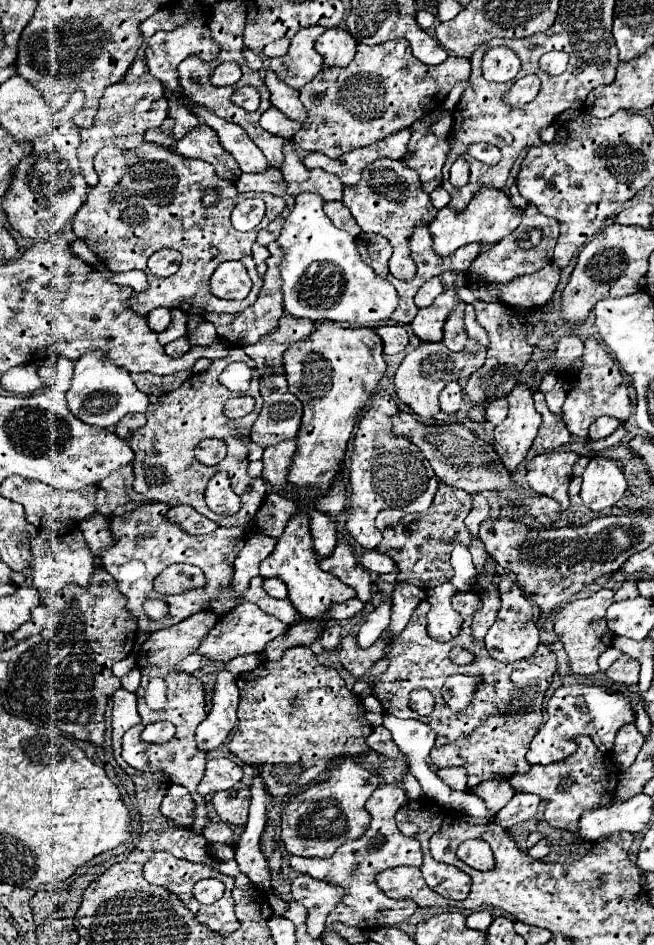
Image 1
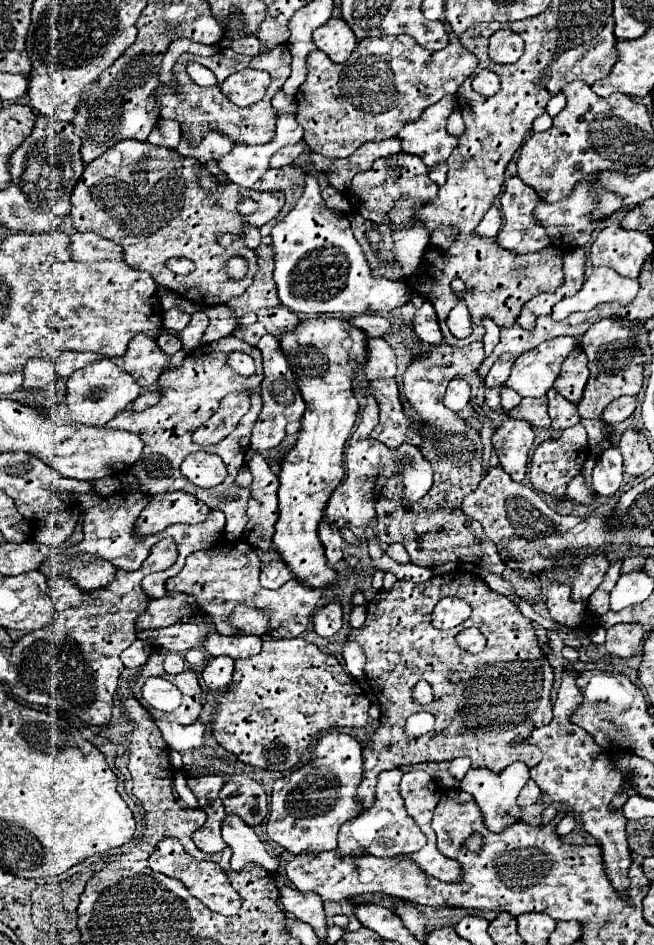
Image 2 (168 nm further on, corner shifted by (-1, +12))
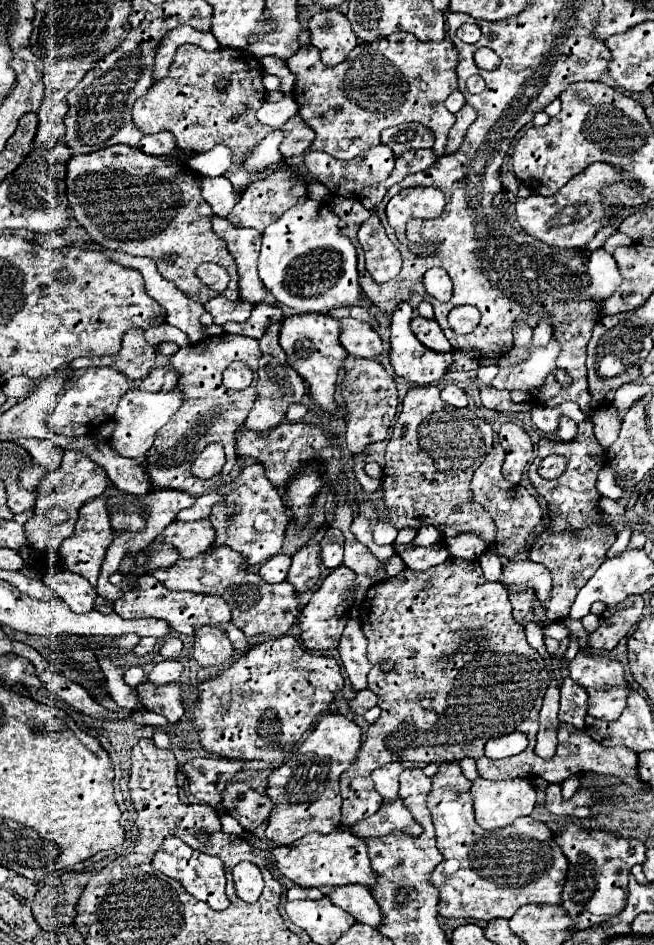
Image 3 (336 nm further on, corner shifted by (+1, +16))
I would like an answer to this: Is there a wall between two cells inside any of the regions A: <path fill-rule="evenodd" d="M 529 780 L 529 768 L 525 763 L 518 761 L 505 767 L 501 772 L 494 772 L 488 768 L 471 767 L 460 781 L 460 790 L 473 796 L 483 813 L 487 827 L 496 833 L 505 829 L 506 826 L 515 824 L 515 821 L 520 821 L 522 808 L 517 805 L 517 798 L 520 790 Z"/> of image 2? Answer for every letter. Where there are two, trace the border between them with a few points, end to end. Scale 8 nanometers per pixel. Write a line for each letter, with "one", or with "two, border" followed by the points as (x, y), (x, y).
A: one

